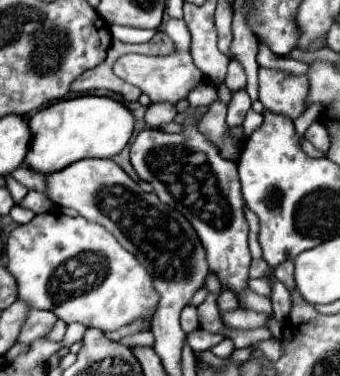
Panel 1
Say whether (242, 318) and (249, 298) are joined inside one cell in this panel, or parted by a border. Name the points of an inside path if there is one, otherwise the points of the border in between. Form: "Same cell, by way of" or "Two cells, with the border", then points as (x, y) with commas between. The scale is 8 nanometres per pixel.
Two cells, with the border (240, 306), (245, 307), (246, 309), (252, 309), (252, 311), (256, 311), (257, 313), (264, 313), (268, 315), (269, 318)

